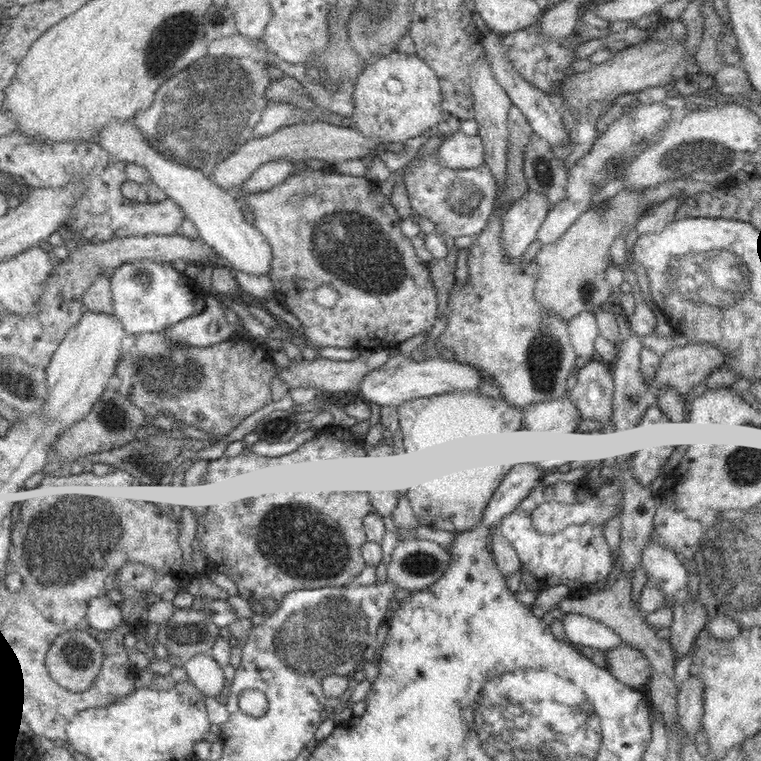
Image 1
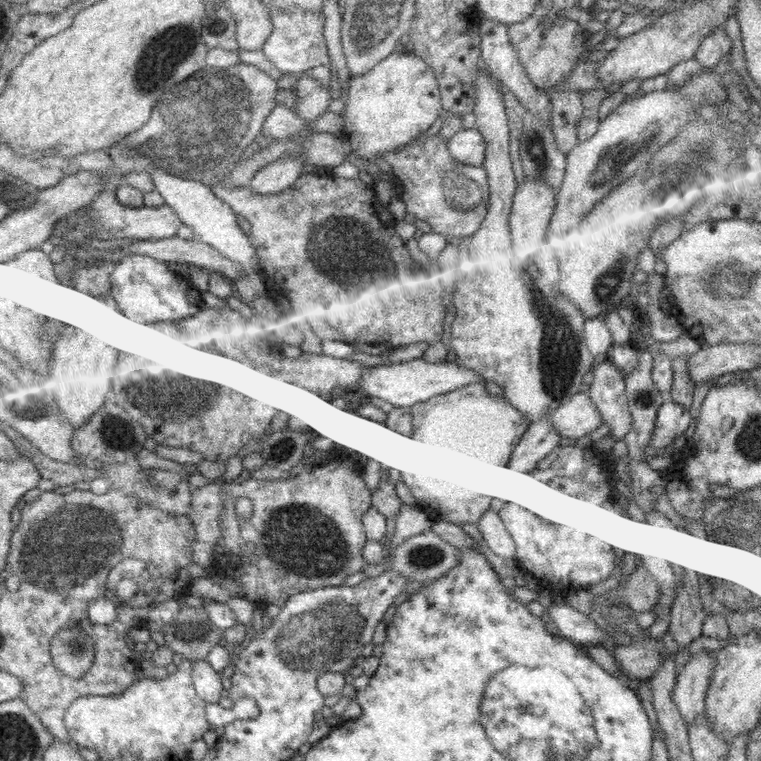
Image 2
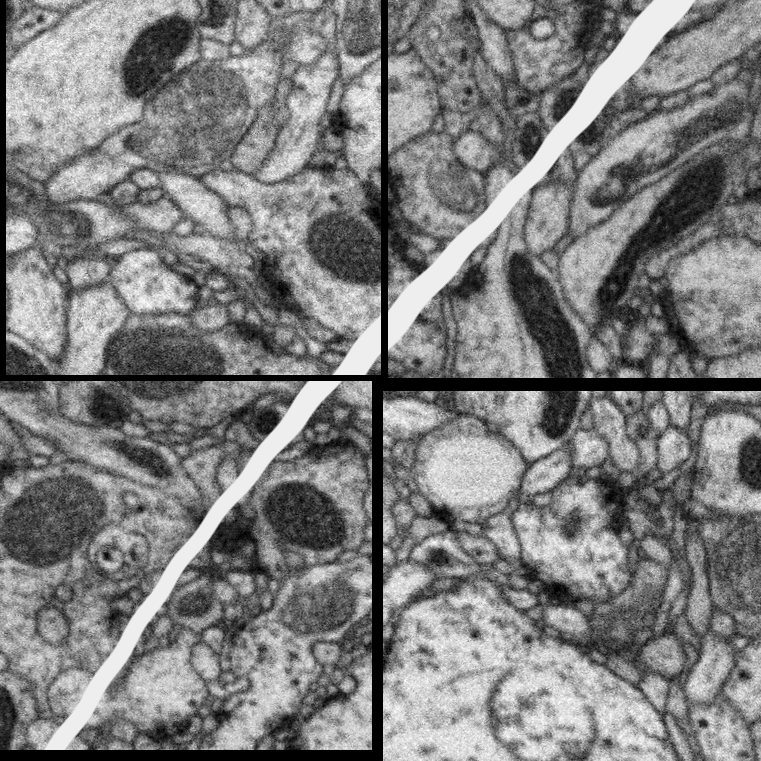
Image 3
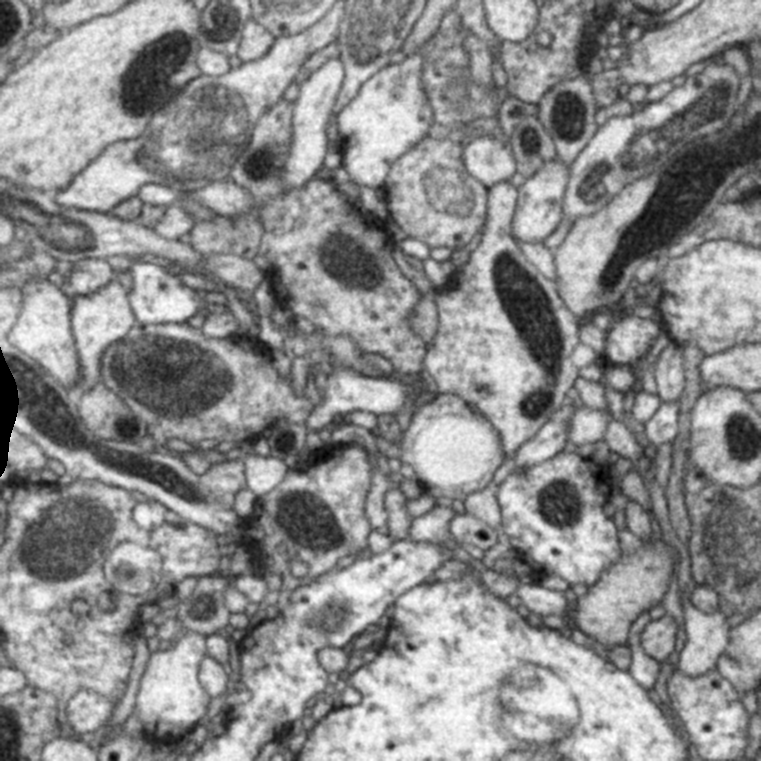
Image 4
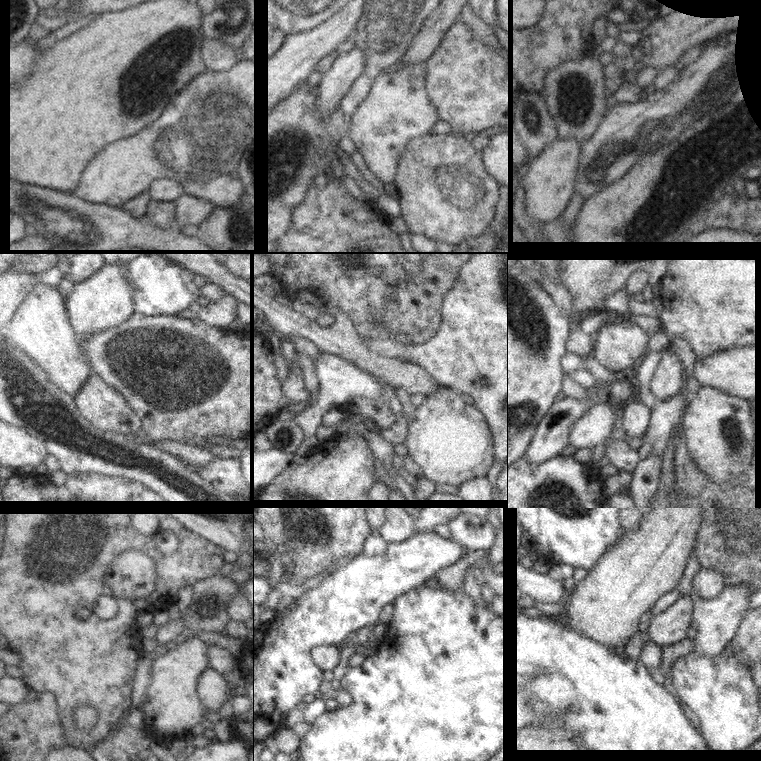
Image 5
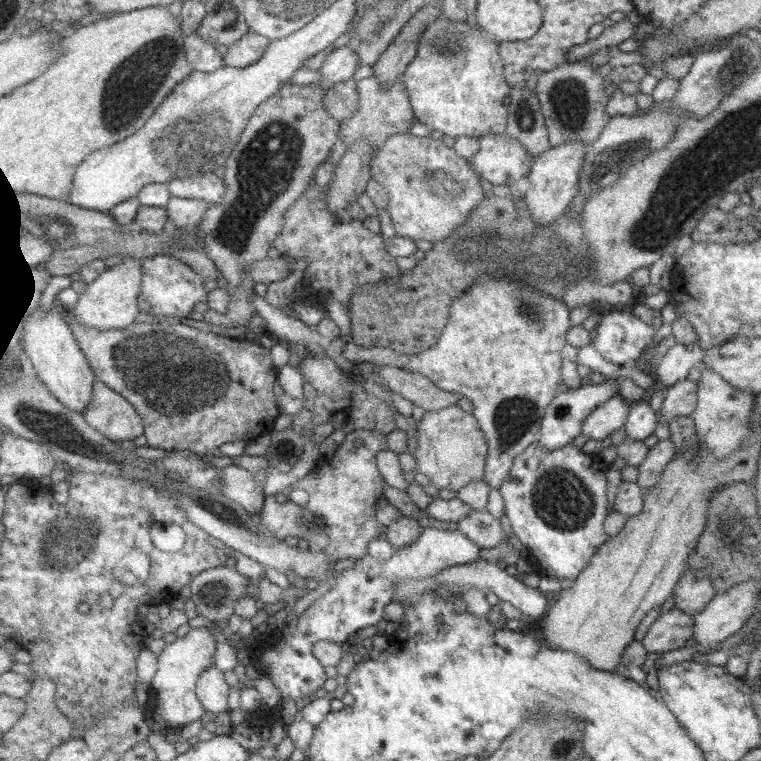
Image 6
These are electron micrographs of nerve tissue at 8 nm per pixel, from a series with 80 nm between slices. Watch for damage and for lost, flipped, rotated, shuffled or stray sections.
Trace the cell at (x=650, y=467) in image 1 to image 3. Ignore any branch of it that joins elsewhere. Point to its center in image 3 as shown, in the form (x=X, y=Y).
(x=673, y=447)

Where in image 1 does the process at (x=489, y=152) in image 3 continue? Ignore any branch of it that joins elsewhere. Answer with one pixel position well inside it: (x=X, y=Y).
(x=458, y=151)

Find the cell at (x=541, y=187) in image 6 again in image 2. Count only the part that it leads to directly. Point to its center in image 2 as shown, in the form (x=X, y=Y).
(x=533, y=202)

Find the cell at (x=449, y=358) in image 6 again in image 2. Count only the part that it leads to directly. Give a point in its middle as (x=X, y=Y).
(x=511, y=325)

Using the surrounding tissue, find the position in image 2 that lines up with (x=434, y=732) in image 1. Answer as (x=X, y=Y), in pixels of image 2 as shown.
(x=433, y=724)

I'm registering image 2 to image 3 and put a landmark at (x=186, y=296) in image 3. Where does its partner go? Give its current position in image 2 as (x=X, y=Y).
(x=187, y=301)

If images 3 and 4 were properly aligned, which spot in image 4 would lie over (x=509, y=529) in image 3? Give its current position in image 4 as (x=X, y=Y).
(x=495, y=510)

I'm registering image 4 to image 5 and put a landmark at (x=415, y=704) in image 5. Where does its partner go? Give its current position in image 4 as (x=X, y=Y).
(x=420, y=704)

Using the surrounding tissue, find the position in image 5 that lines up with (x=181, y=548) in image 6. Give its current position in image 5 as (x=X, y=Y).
(x=180, y=554)

